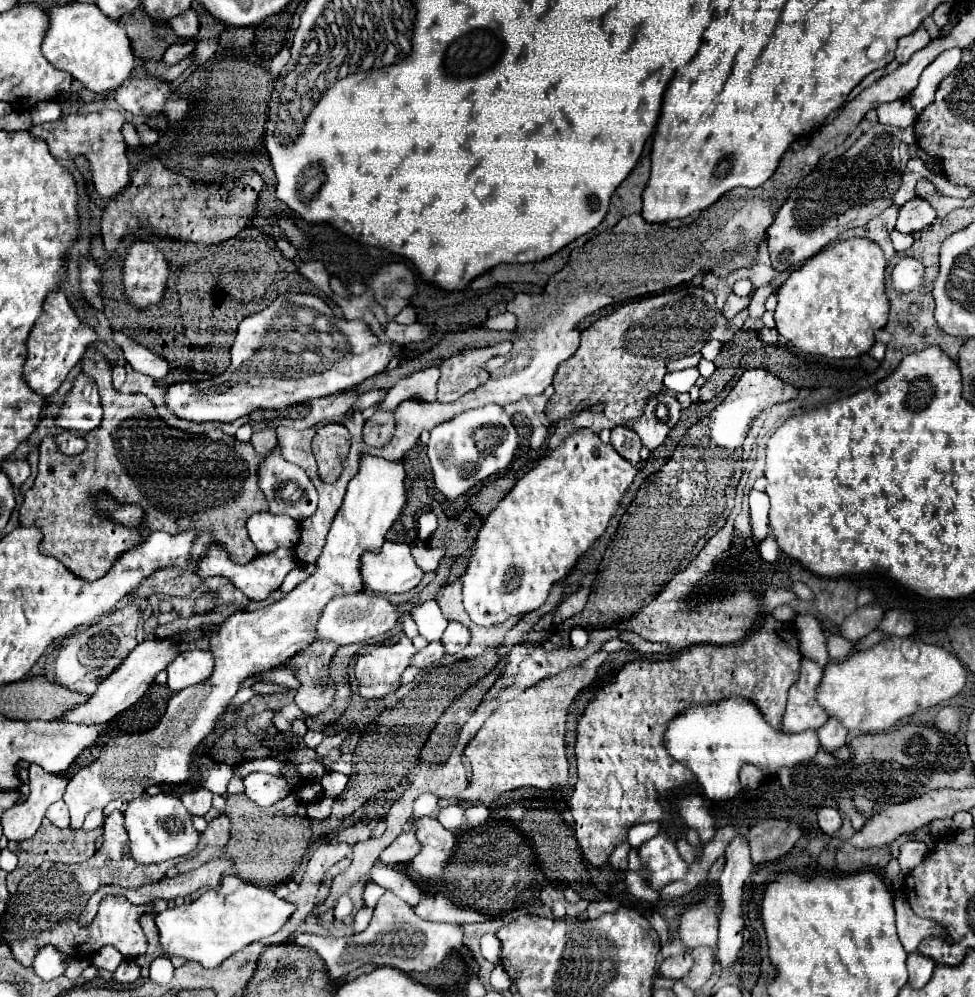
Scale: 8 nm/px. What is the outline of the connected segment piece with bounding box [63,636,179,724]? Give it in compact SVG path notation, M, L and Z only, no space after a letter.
M171 636L167 640L155 638L155 640L143 640L141 644L137 644L137 648L125 658L123 666L119 666L109 678L105 678L97 692L91 696L91 700L87 704L83 704L79 710L71 710L67 712L63 718L67 718L69 722L79 722L79 724L97 724L97 722L107 722L111 718L115 718L117 714L129 710L153 684L155 676L165 670L169 666L171 660L175 660L179 656L179 640L177 636Z

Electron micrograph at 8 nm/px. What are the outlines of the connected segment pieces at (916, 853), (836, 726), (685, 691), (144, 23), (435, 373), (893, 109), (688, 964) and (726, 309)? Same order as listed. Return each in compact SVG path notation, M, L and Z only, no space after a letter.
M905 842L903 848L901 848L901 854L899 854L901 870L903 872L913 870L917 864L923 862L925 854L927 854L927 848L925 848L923 842Z
M831 718L821 730L819 730L819 740L827 752L835 752L839 746L847 742L847 730L839 724L839 720Z
M765 616L763 620L763 626L759 630L751 630L747 634L747 638L739 644L729 644L729 646L718 646L713 644L695 644L689 646L687 650L683 650L677 658L671 658L671 660L657 660L657 662L651 662L651 660L645 660L645 658L639 658L635 662L629 662L615 678L615 682L609 682L605 688L601 688L597 694L595 694L595 700L591 700L587 704L587 710L583 712L581 720L579 720L579 726L577 726L577 744L575 744L575 754L577 754L577 784L573 788L573 794L569 798L569 810L573 814L573 820L575 820L575 836L577 836L577 842L583 850L583 856L589 860L591 866L595 868L601 868L609 862L609 856L613 854L615 846L617 844L623 844L627 842L627 832L631 826L635 824L641 824L641 822L663 822L671 816L673 812L673 800L683 792L683 788L691 782L695 782L695 776L683 766L679 764L677 760L671 758L671 754L665 750L665 732L667 730L667 724L677 716L681 714L683 710L695 706L695 704L711 704L711 702L721 702L721 700L727 700L727 698L733 698L733 696L741 696L745 700L749 700L751 704L755 704L759 708L759 712L763 714L763 718L775 728L779 730L781 728L781 714L785 712L785 702L787 702L787 690L793 686L793 682L799 678L799 666L801 666L801 652L799 652L799 642L797 642L797 634L791 630L791 636L783 638L783 628L781 624L777 624L773 620L773 616Z
M141 8L133 10L131 14L125 14L119 24L125 28L127 36L133 42L133 50L137 58L143 60L161 60L165 50L179 42L177 34L171 30L169 22L165 20L153 20L149 14Z
M427 368L421 372L415 372L403 380L399 380L387 394L387 400L378 405L373 405L362 412L365 421L368 421L377 408L393 410L399 402L407 398L423 400L423 402L435 402L435 388L439 380L439 368Z
M895 100L891 104L883 104L877 108L877 116L881 124L891 124L897 126L901 130L909 128L915 122L915 108L911 104L907 104L905 100Z
M686 950L681 954L670 954L669 957L663 958L661 966L659 966L659 974L663 978L673 978L673 980L681 980L683 976L687 976L687 972L693 966L693 958Z
M729 294L727 302L725 302L725 306L723 306L723 316L725 316L727 320L731 320L735 314L739 314L743 308L747 308L749 302L751 302L751 296L739 298L739 296L735 296L735 294Z

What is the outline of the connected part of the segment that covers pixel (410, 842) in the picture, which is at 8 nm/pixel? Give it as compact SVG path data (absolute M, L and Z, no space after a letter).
M403 832L391 846L387 846L381 852L379 862L387 864L387 866L395 866L395 864L401 864L401 862L411 862L419 850L421 850L421 844L417 842L417 836L413 832Z

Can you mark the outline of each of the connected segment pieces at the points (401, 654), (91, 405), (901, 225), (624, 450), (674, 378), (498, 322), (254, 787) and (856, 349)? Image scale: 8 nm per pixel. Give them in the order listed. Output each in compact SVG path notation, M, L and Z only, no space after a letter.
M403 636L393 646L373 646L367 654L357 658L355 676L359 694L363 698L385 698L399 690L401 674L415 656L413 642Z
M83 372L75 376L73 388L63 400L61 410L55 414L55 426L65 430L89 432L101 424L101 398L97 384Z
M913 198L909 202L905 202L905 206L899 208L899 220L897 220L897 230L899 232L919 232L929 228L935 222L937 214L933 210L933 206L923 200L923 198Z
M615 426L611 430L611 446L629 462L637 464L639 462L639 450L641 450L641 442L639 436L623 426Z
M689 368L689 370L683 370L683 372L667 374L667 376L665 376L665 384L667 384L667 388L671 388L673 392L689 392L697 378L699 378L697 368Z
M505 312L497 318L489 318L487 328L489 330L515 330L517 328L517 316L511 312Z
M265 772L249 774L243 782L245 782L245 794L259 806L273 806L275 802L291 794L285 778L271 776Z
M849 238L837 242L833 248L809 258L799 270L791 272L789 280L779 288L775 322L777 332L787 338L795 348L815 356L827 358L855 358L867 354L875 344L875 328L883 328L889 318L889 298L885 294L885 268L881 248L867 238Z

